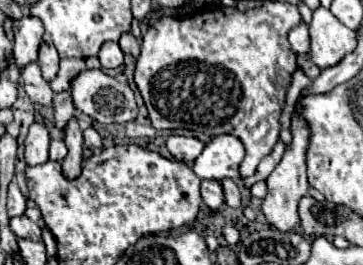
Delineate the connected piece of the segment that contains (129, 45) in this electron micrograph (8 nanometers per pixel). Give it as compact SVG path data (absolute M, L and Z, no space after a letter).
M124 33L120 37L120 47L126 55L132 55L132 57L138 57L140 55L140 45L138 45L138 39L132 35L132 33Z

